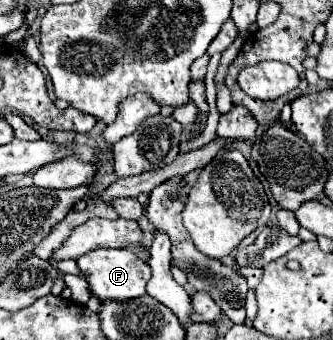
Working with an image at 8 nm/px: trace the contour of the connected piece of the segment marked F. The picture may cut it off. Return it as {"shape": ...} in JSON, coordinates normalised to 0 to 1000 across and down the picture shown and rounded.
{"shape":[[[273,735],[231,759],[231,782],[249,806],[249,818],[267,829],[273,859],[291,865],[297,882],[315,876],[351,876],[351,882],[387,882],[435,865],[441,824],[453,818],[447,776],[423,765],[393,735]]]}

